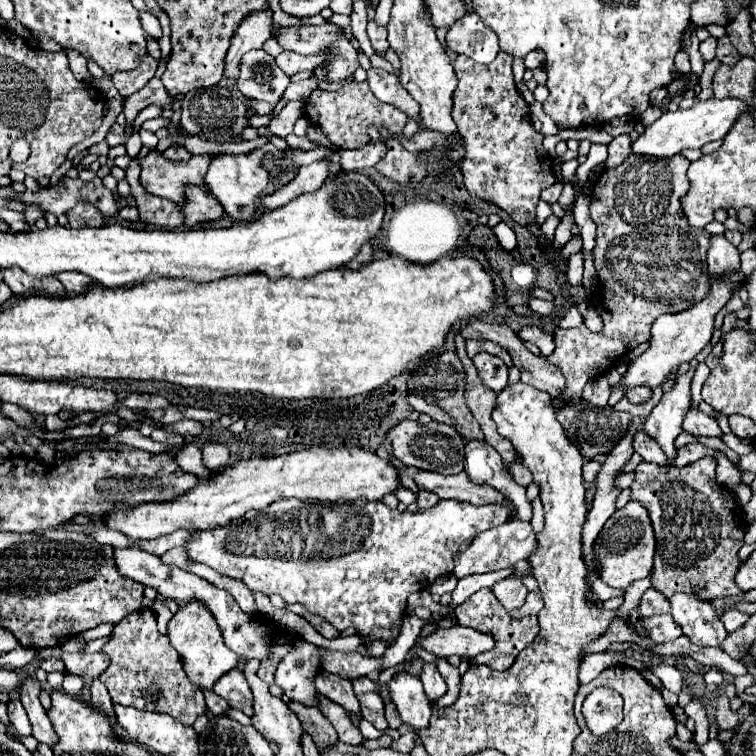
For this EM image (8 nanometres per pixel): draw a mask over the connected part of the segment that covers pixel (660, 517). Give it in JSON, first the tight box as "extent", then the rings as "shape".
{"extent":[632,456,744,600],"shape":[[[710,456],[700,458],[698,462],[692,462],[684,468],[664,468],[658,464],[642,462],[636,468],[636,478],[632,484],[632,500],[638,500],[646,506],[654,532],[656,532],[656,556],[654,556],[654,568],[652,568],[652,580],[654,588],[662,592],[664,596],[670,596],[670,592],[686,592],[692,594],[690,588],[694,584],[706,584],[706,588],[698,594],[702,600],[710,598],[726,598],[726,596],[742,596],[744,590],[738,588],[734,582],[734,576],[740,568],[738,550],[744,546],[744,522],[742,522],[742,508],[734,500],[732,492],[726,486],[720,486],[716,482],[716,460]]]}

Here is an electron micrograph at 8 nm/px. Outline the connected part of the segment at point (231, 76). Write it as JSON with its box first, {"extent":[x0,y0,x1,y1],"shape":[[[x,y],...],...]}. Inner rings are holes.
{"extent":[224,10,272,82],"shape":[[[272,10],[250,14],[240,28],[234,34],[234,40],[230,40],[230,48],[226,54],[226,68],[224,78],[230,82],[238,80],[238,66],[242,62],[242,56],[250,50],[262,48],[262,44],[270,38],[272,26]]]}

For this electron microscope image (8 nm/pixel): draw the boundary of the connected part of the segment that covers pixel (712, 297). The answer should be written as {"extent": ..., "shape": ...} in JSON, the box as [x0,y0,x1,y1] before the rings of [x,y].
{"extent":[622,270,746,388],"shape":[[[738,270],[732,276],[710,276],[710,292],[706,294],[704,300],[694,304],[692,308],[680,312],[680,314],[662,314],[654,324],[652,324],[652,338],[650,338],[650,348],[638,356],[626,370],[622,378],[622,386],[638,386],[646,384],[648,388],[656,388],[664,382],[668,374],[672,374],[674,368],[678,368],[682,362],[690,362],[712,338],[712,328],[714,328],[714,318],[716,314],[726,306],[726,302],[732,298],[736,286],[744,280],[746,276],[742,270]]]}

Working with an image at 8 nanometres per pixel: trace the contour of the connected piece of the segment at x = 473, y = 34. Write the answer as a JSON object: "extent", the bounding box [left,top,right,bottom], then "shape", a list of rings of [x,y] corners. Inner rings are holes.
{"extent":[446,12,500,64],"shape":[[[476,12],[462,16],[446,34],[448,48],[472,58],[478,64],[490,64],[500,52],[498,36],[490,30]]]}

